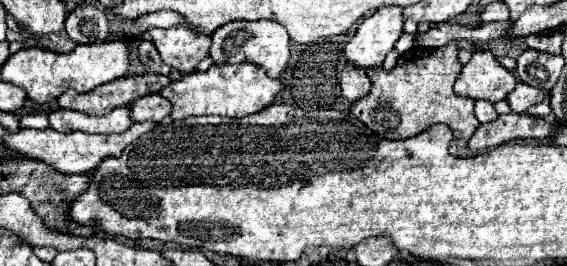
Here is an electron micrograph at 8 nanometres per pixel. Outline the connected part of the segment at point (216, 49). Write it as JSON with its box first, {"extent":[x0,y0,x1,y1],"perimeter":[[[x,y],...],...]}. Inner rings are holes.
{"extent":[210,20,290,78],"perimeter":[[[234,20],[232,24],[220,26],[212,34],[212,46],[210,46],[210,56],[216,64],[236,64],[236,62],[252,62],[262,66],[270,78],[278,78],[280,72],[286,68],[288,58],[290,58],[290,38],[286,28],[282,24],[270,22],[270,20]]]}

